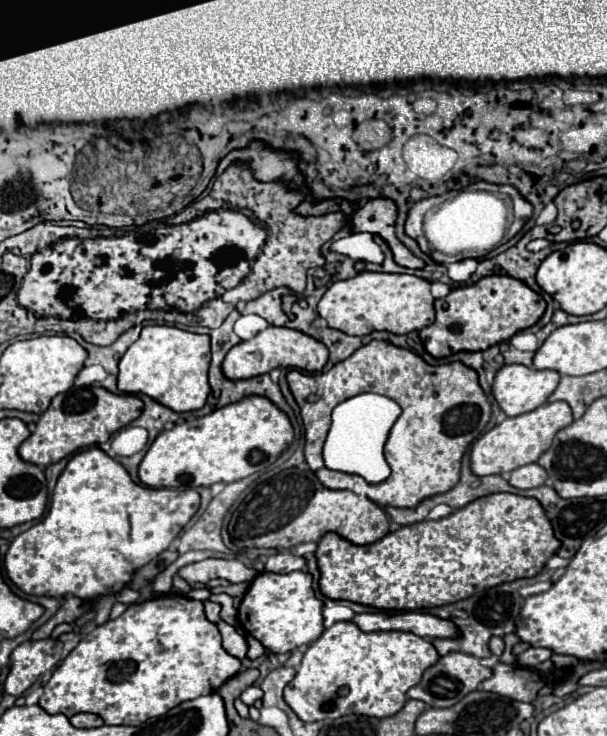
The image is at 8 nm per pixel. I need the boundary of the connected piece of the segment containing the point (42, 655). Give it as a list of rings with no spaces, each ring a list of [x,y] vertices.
[[[60,640],[24,642],[10,654],[10,672],[4,682],[4,692],[10,696],[22,696],[44,672],[52,670],[62,660]]]

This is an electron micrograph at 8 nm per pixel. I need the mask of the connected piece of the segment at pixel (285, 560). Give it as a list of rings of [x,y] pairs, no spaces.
[[[278,552],[274,556],[270,556],[266,560],[266,568],[268,572],[294,572],[294,570],[308,570],[306,566],[306,558],[304,556],[296,556],[296,554],[284,554]]]

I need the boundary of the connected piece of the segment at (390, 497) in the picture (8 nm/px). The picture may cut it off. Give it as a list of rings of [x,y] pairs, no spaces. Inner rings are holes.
[[[372,340],[370,344],[358,348],[346,360],[334,364],[328,372],[302,374],[300,370],[290,370],[288,372],[288,384],[290,384],[290,390],[292,390],[298,406],[300,406],[302,420],[306,426],[304,456],[306,456],[310,470],[318,476],[318,480],[326,488],[332,488],[332,490],[346,490],[348,488],[354,494],[368,496],[372,502],[376,502],[380,506],[414,508],[414,504],[418,504],[420,500],[424,500],[428,496],[448,492],[460,480],[460,462],[462,462],[466,448],[472,444],[474,438],[478,438],[484,432],[484,428],[490,420],[490,402],[478,384],[478,374],[472,368],[464,366],[462,362],[432,366],[432,364],[426,364],[418,354],[414,354],[406,348],[398,348],[386,340]],[[362,392],[376,392],[376,394],[388,396],[394,402],[398,402],[402,408],[402,416],[394,424],[394,432],[390,432],[390,438],[388,438],[386,450],[384,450],[386,462],[390,464],[392,474],[380,484],[368,484],[362,476],[352,476],[346,472],[328,470],[322,464],[322,446],[324,446],[324,440],[328,434],[332,408],[336,404],[348,400],[348,398],[356,396],[356,394],[362,394]]]

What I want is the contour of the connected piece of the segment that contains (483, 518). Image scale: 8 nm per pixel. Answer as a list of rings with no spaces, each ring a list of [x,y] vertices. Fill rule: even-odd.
[[[498,492],[466,504],[446,518],[422,520],[402,526],[396,532],[390,532],[384,538],[366,546],[352,544],[336,532],[328,532],[318,542],[316,558],[320,568],[320,592],[326,598],[350,600],[380,610],[404,612],[452,604],[504,582],[532,578],[544,568],[546,560],[558,552],[558,548],[560,540],[554,536],[552,524],[536,498]]]

